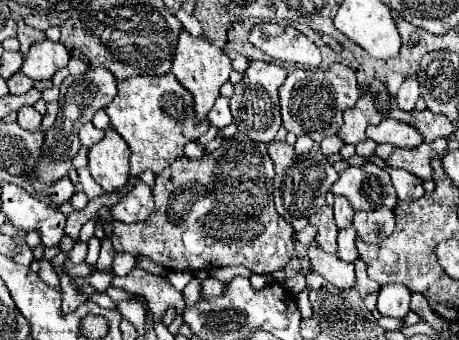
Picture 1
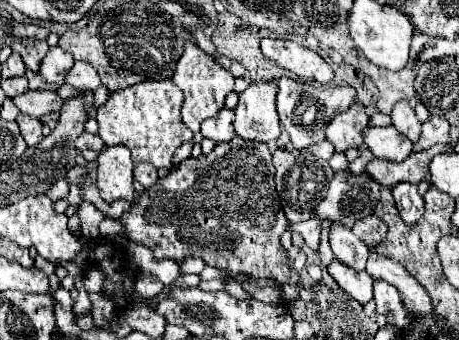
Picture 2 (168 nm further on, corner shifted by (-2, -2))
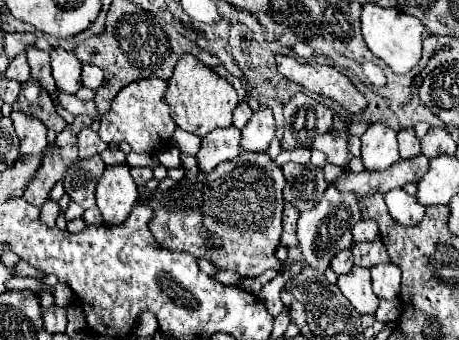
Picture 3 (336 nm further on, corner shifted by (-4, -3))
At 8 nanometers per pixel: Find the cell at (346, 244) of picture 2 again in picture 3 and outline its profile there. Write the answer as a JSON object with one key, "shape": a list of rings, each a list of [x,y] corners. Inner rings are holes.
{"shape":[[[347,247],[347,249],[341,249],[341,251],[335,255],[335,259],[331,261],[331,267],[333,267],[333,271],[335,271],[337,275],[347,273],[347,271],[353,267],[353,251],[349,251],[349,247]]]}

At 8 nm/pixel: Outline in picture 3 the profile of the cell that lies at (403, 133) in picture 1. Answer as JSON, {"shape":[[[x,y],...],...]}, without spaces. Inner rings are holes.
{"shape":[[[371,123],[361,137],[361,159],[367,169],[387,169],[399,161],[397,131],[383,123]]]}

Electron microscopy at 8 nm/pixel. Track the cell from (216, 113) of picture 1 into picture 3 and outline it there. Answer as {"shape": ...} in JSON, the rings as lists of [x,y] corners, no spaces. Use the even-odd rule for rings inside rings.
{"shape":[[[235,125],[227,129],[213,129],[209,135],[203,137],[201,151],[197,153],[199,169],[211,171],[225,159],[235,159],[239,153],[241,153],[239,129]]]}

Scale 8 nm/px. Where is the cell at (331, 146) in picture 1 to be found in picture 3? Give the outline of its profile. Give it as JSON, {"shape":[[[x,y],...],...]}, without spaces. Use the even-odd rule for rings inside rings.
{"shape":[[[297,147],[297,149],[291,149],[291,151],[283,151],[275,163],[277,165],[283,165],[287,161],[293,161],[293,163],[307,163],[311,157],[311,149],[305,149],[305,147]]]}

